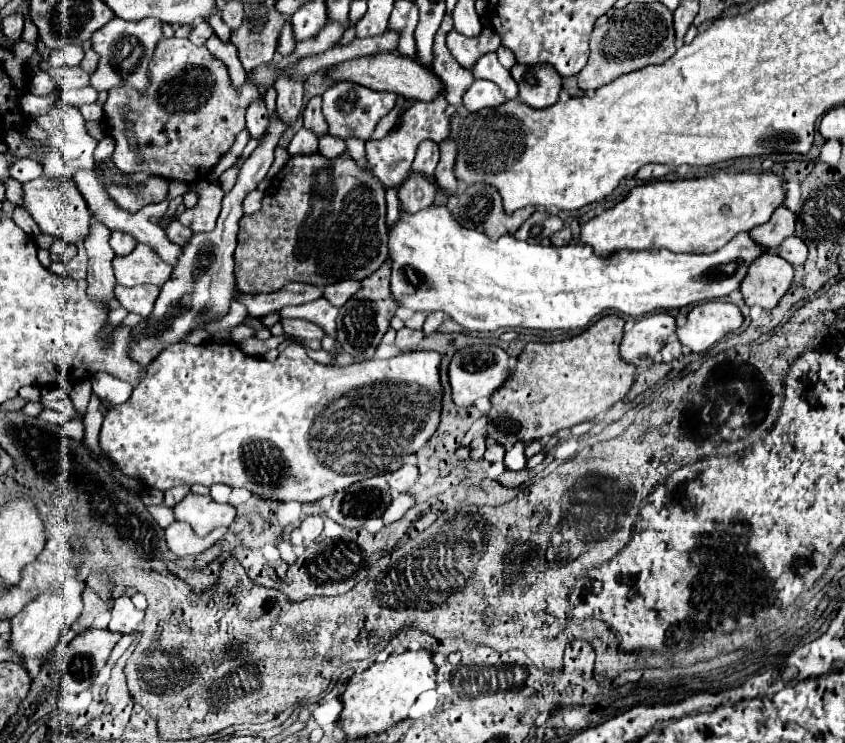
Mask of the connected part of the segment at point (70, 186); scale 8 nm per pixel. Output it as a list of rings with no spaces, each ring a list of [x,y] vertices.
[[[37,177],[23,185],[23,209],[33,217],[39,229],[47,235],[63,239],[67,245],[79,243],[89,233],[91,211],[83,201],[81,193],[75,189],[75,181],[47,181],[45,177]]]

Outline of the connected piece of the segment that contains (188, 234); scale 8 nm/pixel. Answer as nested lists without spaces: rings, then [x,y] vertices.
[[[173,221],[173,223],[169,223],[167,225],[167,237],[169,237],[169,241],[173,241],[173,243],[177,243],[177,245],[187,245],[187,241],[193,237],[193,231],[191,229],[187,229],[187,227],[183,227],[179,221]]]

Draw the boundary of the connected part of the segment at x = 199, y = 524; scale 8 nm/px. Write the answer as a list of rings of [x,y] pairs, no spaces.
[[[189,493],[183,501],[173,507],[175,519],[185,521],[193,527],[199,537],[209,535],[217,527],[229,527],[235,519],[235,509],[231,505],[215,503],[209,495],[193,495]]]

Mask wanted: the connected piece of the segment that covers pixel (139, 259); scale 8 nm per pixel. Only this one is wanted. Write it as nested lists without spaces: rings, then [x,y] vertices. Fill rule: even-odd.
[[[137,243],[135,251],[113,259],[115,279],[119,285],[163,285],[171,279],[171,265],[161,261],[147,245]]]

